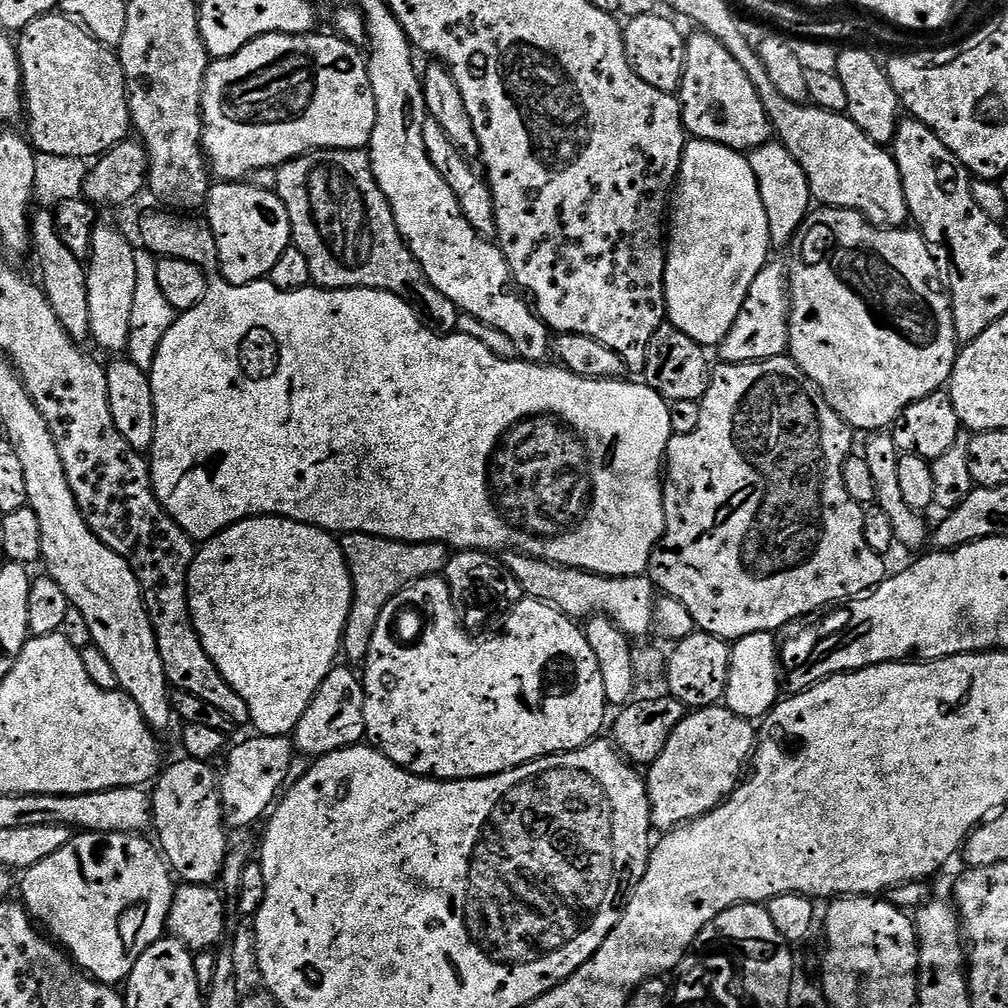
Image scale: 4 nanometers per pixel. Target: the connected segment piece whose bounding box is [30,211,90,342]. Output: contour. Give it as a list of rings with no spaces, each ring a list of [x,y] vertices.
[[[37,211],[33,215],[30,252],[40,263],[38,280],[50,302],[50,310],[54,310],[54,318],[58,318],[62,330],[66,330],[71,340],[87,341],[90,337],[90,294],[86,294],[88,270],[85,261],[74,258],[74,254],[70,254],[70,249],[62,243],[62,238],[58,238],[56,218],[51,211]]]

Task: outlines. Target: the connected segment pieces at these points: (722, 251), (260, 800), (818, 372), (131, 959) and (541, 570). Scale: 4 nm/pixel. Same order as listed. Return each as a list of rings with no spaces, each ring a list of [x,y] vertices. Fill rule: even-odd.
[[[689,139],[684,145],[680,175],[670,200],[670,223],[666,228],[664,306],[667,323],[682,330],[682,334],[690,334],[694,342],[719,346],[730,334],[754,278],[758,278],[764,265],[769,263],[771,248],[766,206],[762,206],[762,194],[758,194],[758,182],[754,170],[750,170],[747,155],[718,142]]]
[[[252,734],[249,740],[242,741],[230,752],[227,753],[228,761],[224,764],[224,776],[222,772],[218,783],[224,823],[229,829],[235,830],[248,828],[260,819],[261,823],[269,809],[277,803],[282,789],[289,783],[288,771],[292,768],[294,744],[288,736]]]
[[[827,206],[813,211],[802,225],[799,237],[800,253],[790,264],[790,307],[788,309],[788,352],[810,379],[820,388],[828,405],[844,419],[844,423],[857,433],[876,434],[891,429],[897,418],[914,402],[926,398],[931,392],[939,392],[952,379],[952,368],[958,355],[958,341],[952,317],[952,301],[946,291],[941,269],[936,263],[933,249],[919,231],[911,227],[878,228],[871,224],[861,212],[850,208],[830,208]]]
[[[80,832],[69,838],[62,850],[54,850],[50,858],[42,858],[42,862],[27,869],[24,881],[18,884],[18,892],[24,895],[22,903],[33,921],[83,972],[113,986],[123,985],[134,970],[134,962],[165,935],[172,905],[174,876],[168,861],[155,843],[136,844],[136,840],[127,832]]]
[[[511,550],[503,553],[502,559],[510,574],[514,574],[520,583],[520,591],[525,597],[554,606],[571,620],[584,622],[597,614],[607,616],[629,638],[653,631],[658,592],[647,575],[599,576],[577,568],[564,568],[560,564],[547,564],[545,560],[527,556],[525,552]]]

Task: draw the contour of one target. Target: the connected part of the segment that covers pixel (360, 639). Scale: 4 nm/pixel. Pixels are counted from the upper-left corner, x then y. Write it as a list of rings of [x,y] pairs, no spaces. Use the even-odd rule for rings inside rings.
[[[349,532],[339,537],[340,549],[352,579],[352,609],[346,622],[342,656],[349,665],[360,666],[368,659],[370,642],[384,608],[393,603],[400,591],[411,589],[428,576],[440,576],[448,564],[450,549],[446,544],[407,544],[374,534]]]

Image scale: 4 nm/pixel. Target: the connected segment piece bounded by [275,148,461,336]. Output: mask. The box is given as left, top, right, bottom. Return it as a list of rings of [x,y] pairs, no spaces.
[[[326,148],[307,152],[297,160],[280,165],[276,177],[278,186],[275,193],[282,206],[286,206],[286,214],[290,214],[292,244],[306,254],[315,287],[377,288],[379,292],[389,292],[407,302],[431,332],[446,336],[457,331],[461,311],[454,302],[450,302],[450,298],[446,298],[446,294],[439,292],[428,281],[428,275],[409,250],[394,222],[390,202],[374,178],[372,157],[367,151],[359,148]]]

